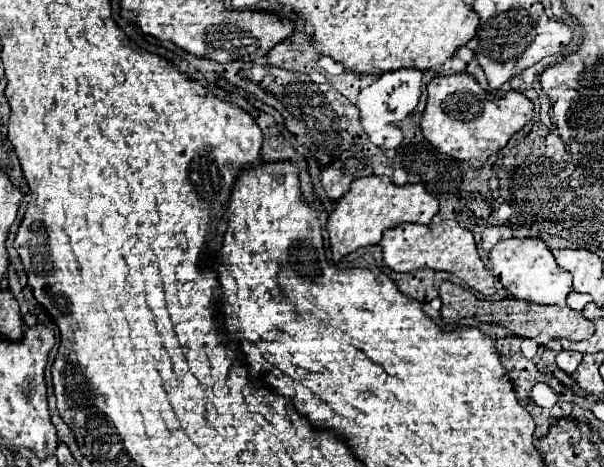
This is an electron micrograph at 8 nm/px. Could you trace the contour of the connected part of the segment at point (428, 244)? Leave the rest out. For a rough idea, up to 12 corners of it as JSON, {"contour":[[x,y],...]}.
{"contour":[[457,221],[405,223],[381,239],[391,271],[449,271],[483,295],[495,279]]}

